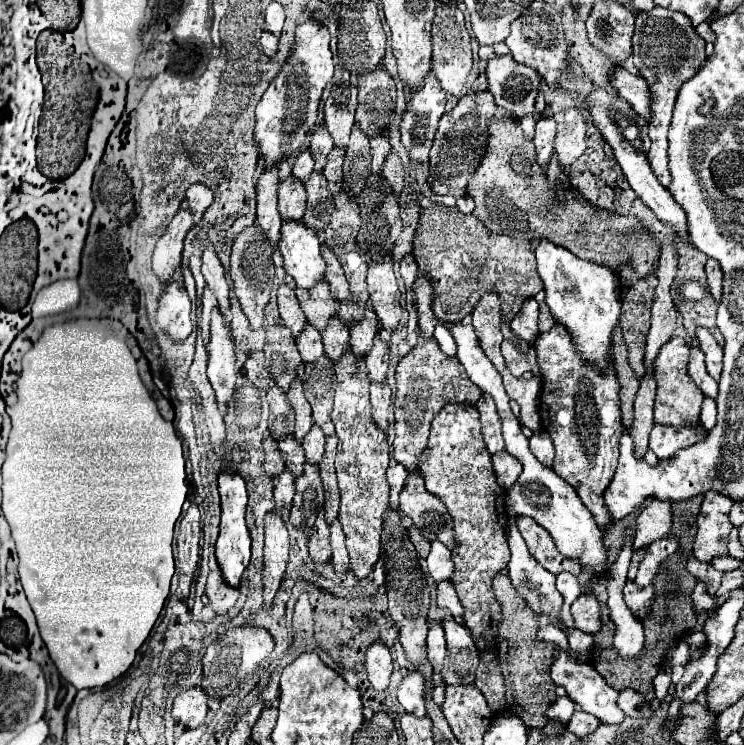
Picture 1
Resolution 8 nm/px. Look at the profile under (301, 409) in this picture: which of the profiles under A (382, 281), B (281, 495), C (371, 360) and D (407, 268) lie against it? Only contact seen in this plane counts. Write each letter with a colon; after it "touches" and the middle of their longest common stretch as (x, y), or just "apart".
A: apart
B: apart
C: apart
D: apart

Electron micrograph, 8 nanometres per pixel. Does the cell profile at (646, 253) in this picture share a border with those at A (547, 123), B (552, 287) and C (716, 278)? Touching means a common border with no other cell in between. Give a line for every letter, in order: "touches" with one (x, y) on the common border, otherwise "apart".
A: touches (536, 158)
B: touches (578, 256)
C: apart

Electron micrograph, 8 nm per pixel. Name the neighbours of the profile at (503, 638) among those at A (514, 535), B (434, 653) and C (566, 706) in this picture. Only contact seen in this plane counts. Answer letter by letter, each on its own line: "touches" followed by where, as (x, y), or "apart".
A: touches (522, 597)
B: apart
C: touches (548, 707)

